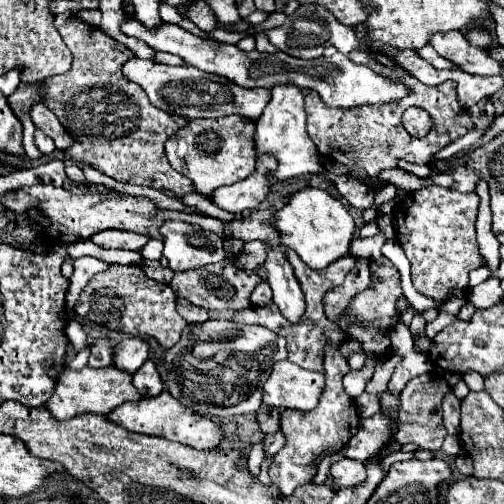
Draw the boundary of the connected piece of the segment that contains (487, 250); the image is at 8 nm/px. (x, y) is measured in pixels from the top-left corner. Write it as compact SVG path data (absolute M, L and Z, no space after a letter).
M477 181L477 195L481 197L479 213L477 213L477 241L481 247L481 255L485 257L485 265L495 271L499 267L499 241L491 231L491 211L489 211L489 189L483 181Z

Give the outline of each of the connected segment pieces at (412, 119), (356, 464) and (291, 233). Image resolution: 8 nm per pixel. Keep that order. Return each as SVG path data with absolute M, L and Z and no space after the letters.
M413 107L403 113L403 125L413 137L423 137L431 129L431 117L427 117L427 111Z
M341 459L331 465L331 477L335 487L355 487L365 479L365 465L357 459Z
M313 187L295 193L289 205L277 211L273 227L279 231L281 245L293 249L301 257L301 261L311 269L325 269L333 261L347 257L351 241L355 239L355 221L345 211L341 201L337 201L327 191Z

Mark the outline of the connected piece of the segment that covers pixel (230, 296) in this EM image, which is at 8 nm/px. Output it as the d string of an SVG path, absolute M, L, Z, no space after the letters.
M221 261L209 267L201 267L195 271L183 271L183 273L175 273L173 281L171 281L171 289L175 291L177 297L183 297L187 301L191 301L193 305L199 305L207 311L223 311L223 309L247 309L251 307L251 293L255 289L255 285L261 283L261 279L255 275L255 271L251 271L251 275L243 269L233 267L229 261Z

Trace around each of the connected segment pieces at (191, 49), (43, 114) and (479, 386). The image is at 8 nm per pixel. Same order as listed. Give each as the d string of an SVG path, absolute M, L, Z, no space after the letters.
M127 19L121 25L121 31L129 37L137 37L145 41L149 47L155 51L165 51L183 57L189 65L195 65L201 71L207 73L219 73L227 77L229 81L241 85L241 87L265 87L271 89L277 83L295 83L301 89L311 89L321 95L321 99L329 107L357 107L357 105L383 105L383 103L393 103L411 93L411 89L403 83L395 83L389 77L383 77L375 73L373 69L365 65L353 63L347 55L335 53L333 57L319 57L313 61L301 61L293 59L281 51L265 57L265 53L251 51L245 53L237 49L235 45L225 45L219 41L209 41L203 37L197 37L179 25L163 23L163 27L155 27L155 31L147 31L143 23L135 23L135 19Z
M33 105L31 117L33 117L37 129L41 129L43 133L47 133L47 135L55 141L55 147L57 147L59 151L65 151L67 147L71 147L71 143L75 143L75 139L71 139L71 135L69 135L69 133L65 131L65 127L59 123L57 115L55 115L51 109L47 109L45 105L37 105L37 107Z
M475 371L465 373L465 375L463 375L463 381L467 383L467 387L469 387L471 391L483 391L483 377L481 377L479 373L475 373Z

